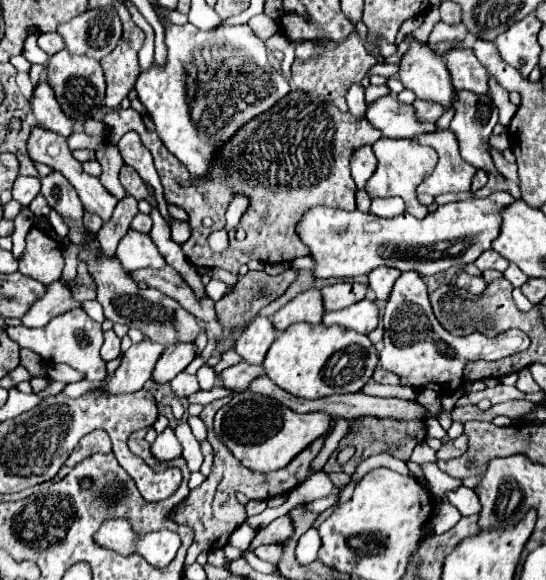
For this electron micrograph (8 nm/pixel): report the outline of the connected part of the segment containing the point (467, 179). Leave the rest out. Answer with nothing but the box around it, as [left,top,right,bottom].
[418,131,476,197]

